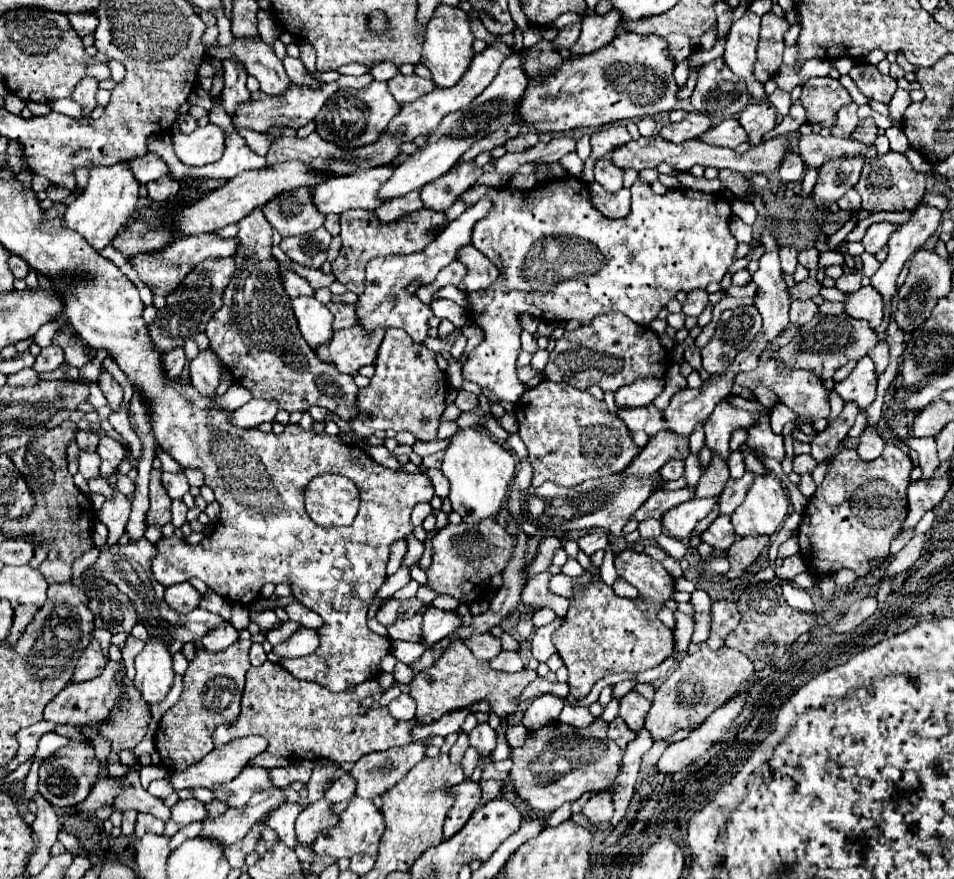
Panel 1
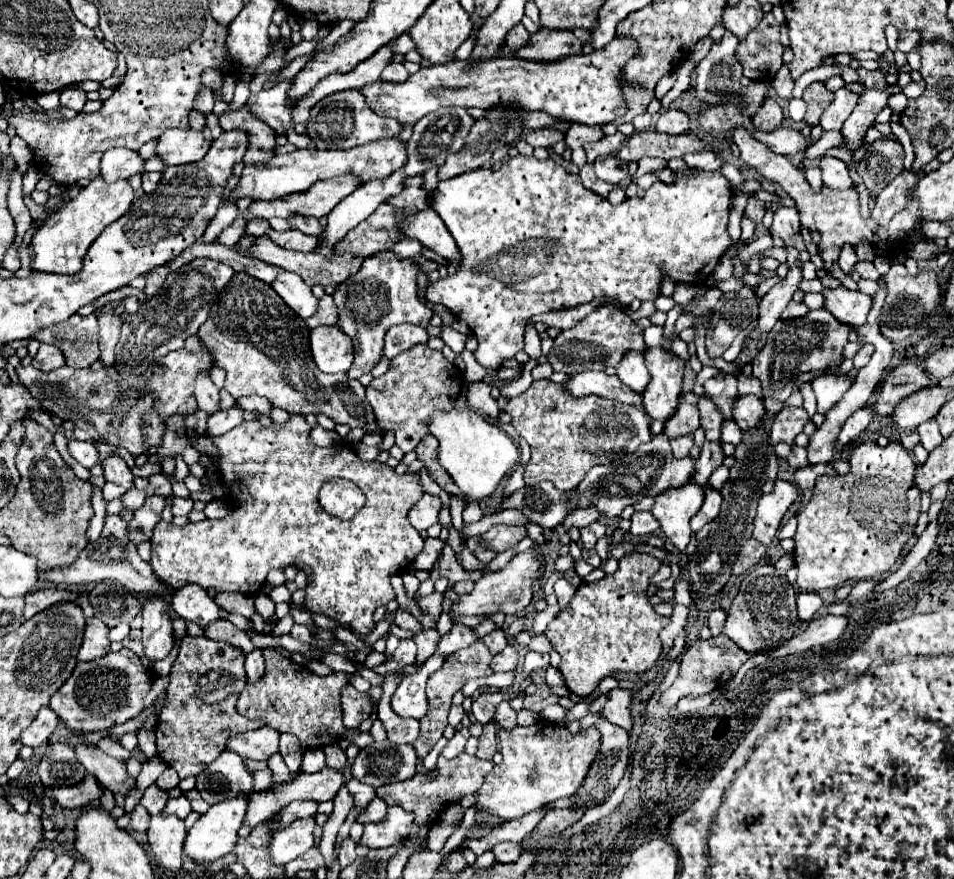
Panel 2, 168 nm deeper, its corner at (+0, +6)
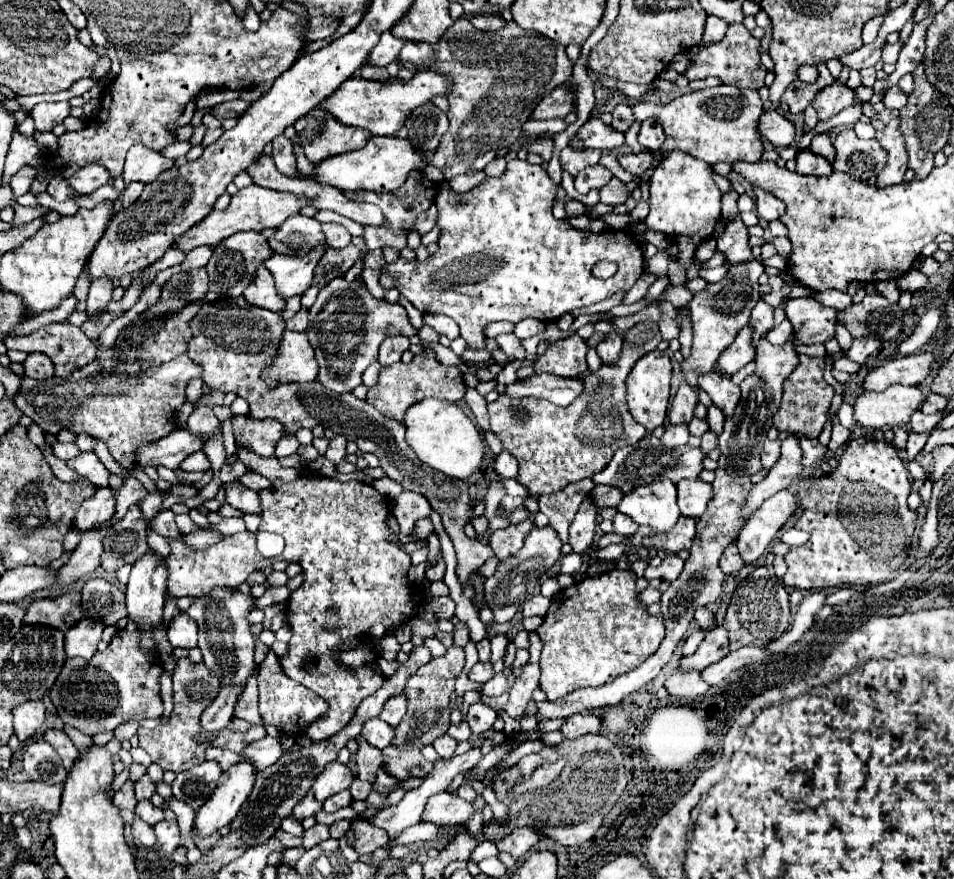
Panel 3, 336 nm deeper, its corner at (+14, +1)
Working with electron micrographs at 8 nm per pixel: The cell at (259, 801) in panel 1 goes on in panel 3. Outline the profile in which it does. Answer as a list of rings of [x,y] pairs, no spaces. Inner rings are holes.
[[[332,762],[324,770],[324,774],[320,774],[320,778],[316,778],[316,784],[312,786],[312,790],[314,790],[316,798],[320,802],[324,802],[328,796],[348,790],[350,784],[354,782],[354,778],[356,778],[356,774],[346,764]]]

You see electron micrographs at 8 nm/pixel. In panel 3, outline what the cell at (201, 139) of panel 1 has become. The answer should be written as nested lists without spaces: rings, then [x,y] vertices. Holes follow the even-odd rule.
[[[132,146],[126,154],[122,178],[126,184],[130,184],[130,182],[150,184],[150,182],[158,180],[158,176],[172,166],[174,166],[174,162],[164,158],[160,152],[152,152],[144,146]]]

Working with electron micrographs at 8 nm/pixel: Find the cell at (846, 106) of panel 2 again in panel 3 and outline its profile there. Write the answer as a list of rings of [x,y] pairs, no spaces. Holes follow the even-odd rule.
[[[832,82],[830,86],[826,86],[824,90],[820,90],[814,96],[812,106],[818,112],[820,120],[828,120],[828,118],[836,116],[842,108],[850,106],[852,100],[854,100],[854,94],[852,94],[852,90],[846,88],[846,84]]]

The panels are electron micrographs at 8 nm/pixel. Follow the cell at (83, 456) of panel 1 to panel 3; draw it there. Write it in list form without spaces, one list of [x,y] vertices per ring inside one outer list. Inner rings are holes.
[[[56,442],[54,444],[54,454],[58,458],[62,458],[62,460],[72,460],[72,458],[76,458],[80,454],[80,448],[76,444],[60,444],[60,442]]]

